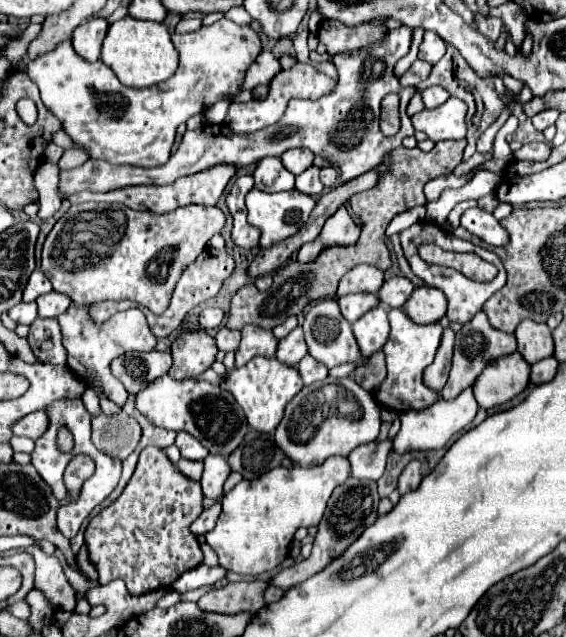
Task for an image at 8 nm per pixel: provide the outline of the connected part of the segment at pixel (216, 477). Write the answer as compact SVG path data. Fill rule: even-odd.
M208 455L204 459L204 473L200 479L204 497L220 499L222 497L222 485L224 485L228 475L230 475L228 461L222 455Z

